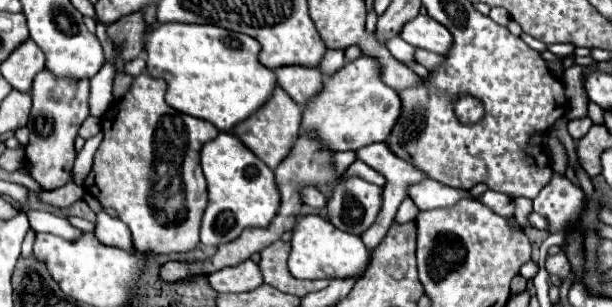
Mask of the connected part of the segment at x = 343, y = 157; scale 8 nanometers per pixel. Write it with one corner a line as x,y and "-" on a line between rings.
349,150
349,152
337,152
333,160
335,160
335,166
337,166
337,174
341,176
343,168
347,168
349,162
355,162
355,152
353,150

